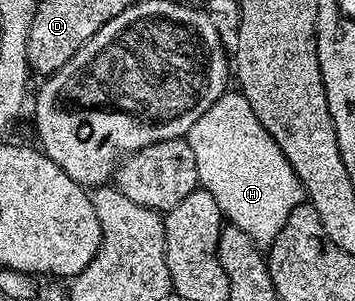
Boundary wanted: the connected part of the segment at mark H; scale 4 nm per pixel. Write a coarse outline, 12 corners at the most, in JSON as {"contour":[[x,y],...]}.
{"contour":[[243,93],[186,136],[198,183],[261,248],[304,186]]}

